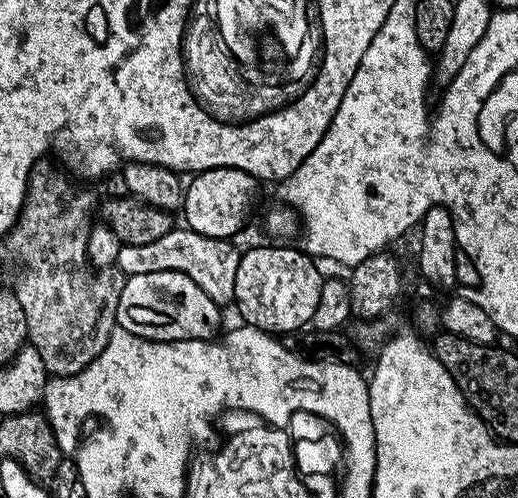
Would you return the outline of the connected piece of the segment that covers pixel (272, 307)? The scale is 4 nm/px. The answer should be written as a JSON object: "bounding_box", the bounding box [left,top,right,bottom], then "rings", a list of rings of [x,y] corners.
{"bounding_box":[234,246,324,333],"rings":[[[274,246],[278,247],[254,247],[241,252],[234,303],[251,327],[271,333],[298,333],[314,318],[324,275],[318,272],[319,264],[297,246]]]}

